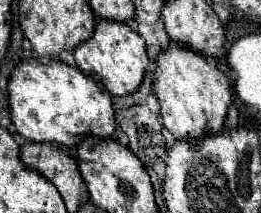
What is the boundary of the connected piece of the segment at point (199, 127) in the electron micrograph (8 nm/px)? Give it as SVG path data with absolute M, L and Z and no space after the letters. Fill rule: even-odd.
M169 41L169 47L161 51L157 59L157 67L153 71L153 91L161 105L163 125L175 139L219 131L231 103L231 85L227 77L217 67L209 65L201 53L181 49L181 45L173 45L173 41Z

